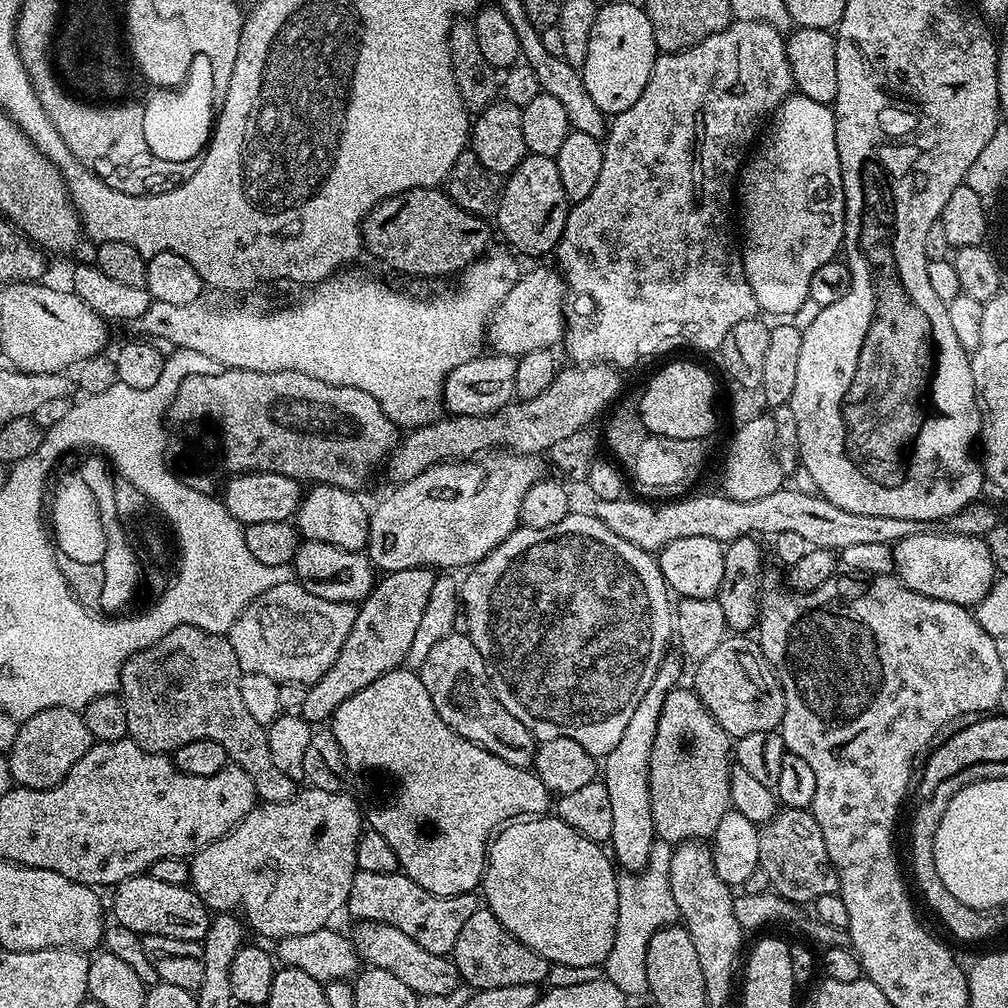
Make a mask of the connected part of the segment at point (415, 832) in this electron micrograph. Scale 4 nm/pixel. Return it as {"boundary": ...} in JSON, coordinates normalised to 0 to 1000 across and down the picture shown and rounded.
{"boundary":[[[401,661],[392,663],[389,667],[379,669],[379,673],[367,677],[367,681],[355,685],[355,688],[343,692],[343,696],[339,696],[339,700],[335,700],[335,704],[328,712],[327,725],[331,728],[341,749],[348,781],[353,781],[352,789],[359,799],[360,813],[368,824],[379,827],[379,831],[383,831],[383,835],[387,835],[397,856],[396,864],[400,865],[402,869],[406,869],[411,875],[415,875],[415,879],[419,879],[419,883],[427,883],[427,887],[432,889],[453,889],[463,885],[472,885],[477,880],[480,871],[484,839],[490,826],[497,818],[509,812],[528,812],[533,808],[543,807],[546,802],[546,794],[544,798],[546,787],[543,780],[533,772],[531,765],[506,760],[506,756],[498,756],[498,752],[486,748],[478,740],[458,732],[450,723],[442,720],[442,716],[438,716],[435,704],[431,704],[431,696],[427,696],[427,688],[423,688],[423,681],[419,681],[416,670],[412,666],[404,667],[404,665],[409,666]]]}

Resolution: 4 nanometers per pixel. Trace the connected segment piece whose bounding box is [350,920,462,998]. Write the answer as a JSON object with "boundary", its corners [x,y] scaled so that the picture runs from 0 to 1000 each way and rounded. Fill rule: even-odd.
{"boundary":[[[359,913],[350,918],[347,932],[356,951],[364,959],[384,962],[385,965],[391,966],[391,970],[403,974],[403,978],[407,978],[407,982],[411,982],[414,989],[444,988],[452,979],[457,979],[458,973],[452,957],[443,947],[436,948],[427,942],[419,942],[419,938],[411,935],[411,931],[399,927],[399,923],[386,917]]]}

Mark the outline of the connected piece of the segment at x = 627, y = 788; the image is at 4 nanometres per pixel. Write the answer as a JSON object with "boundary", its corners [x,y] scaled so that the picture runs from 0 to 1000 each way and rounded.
{"boundary":[[[659,653],[654,656],[649,673],[639,687],[639,691],[633,696],[629,708],[625,708],[621,728],[617,728],[613,740],[609,740],[609,744],[605,744],[597,754],[597,776],[601,780],[601,785],[605,787],[605,800],[609,812],[605,845],[610,856],[619,865],[635,865],[645,851],[647,838],[653,833],[645,804],[643,757],[645,744],[649,740],[649,728],[653,728],[653,712],[657,708],[657,700],[668,683],[676,678],[676,656],[671,655]]]}

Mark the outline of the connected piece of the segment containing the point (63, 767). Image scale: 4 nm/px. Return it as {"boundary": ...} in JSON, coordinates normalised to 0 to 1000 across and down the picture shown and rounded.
{"boundary":[[[51,702],[34,708],[21,717],[18,733],[6,747],[13,779],[34,784],[53,782],[91,743],[92,737],[83,711],[76,703]]]}

